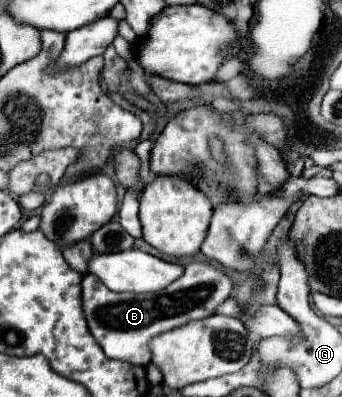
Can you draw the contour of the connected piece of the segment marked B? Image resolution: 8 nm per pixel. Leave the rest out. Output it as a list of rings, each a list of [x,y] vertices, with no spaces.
[[[190,263],[180,279],[158,293],[114,293],[106,289],[94,275],[84,275],[82,281],[82,311],[90,333],[110,359],[122,359],[132,365],[148,365],[148,343],[158,333],[180,327],[192,319],[210,317],[216,307],[232,293],[232,281],[210,263]]]

